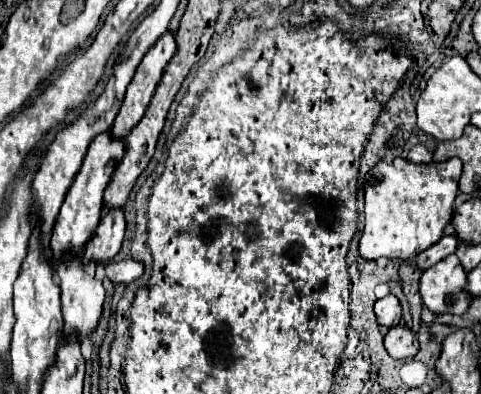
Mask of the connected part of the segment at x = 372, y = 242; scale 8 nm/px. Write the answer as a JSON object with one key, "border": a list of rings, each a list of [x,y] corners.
{"border":[[[402,157],[392,159],[392,163],[378,161],[364,177],[364,229],[358,245],[358,253],[362,259],[392,259],[392,261],[408,261],[418,253],[426,251],[434,245],[442,235],[444,227],[452,219],[452,205],[458,193],[458,179],[462,175],[462,161],[452,157],[442,163],[426,163],[416,165]]]}

